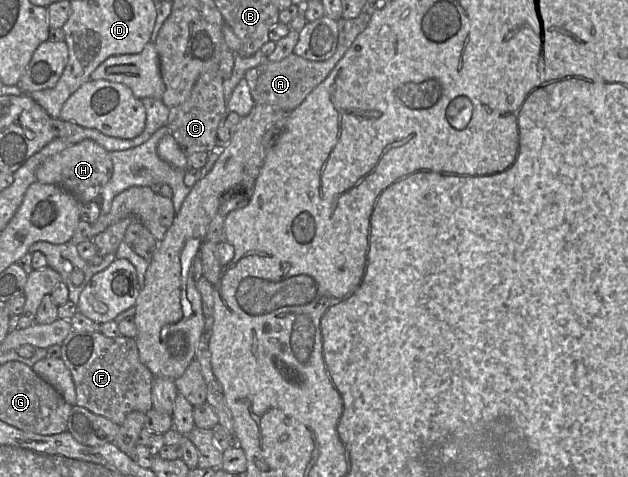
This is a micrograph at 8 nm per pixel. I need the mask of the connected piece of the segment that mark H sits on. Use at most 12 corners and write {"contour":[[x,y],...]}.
{"contour":[[85,139],[46,158],[36,180],[83,204],[113,174],[110,153]]}

